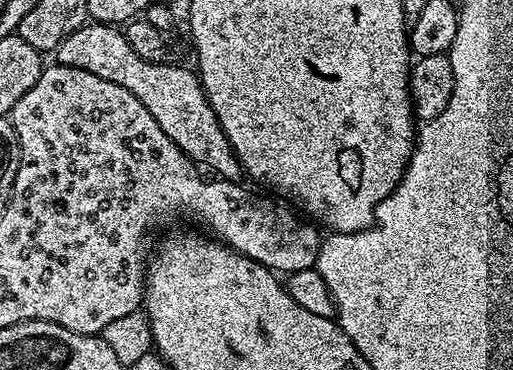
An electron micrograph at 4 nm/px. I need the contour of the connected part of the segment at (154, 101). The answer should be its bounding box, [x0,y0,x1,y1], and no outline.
[54,22,241,180]

